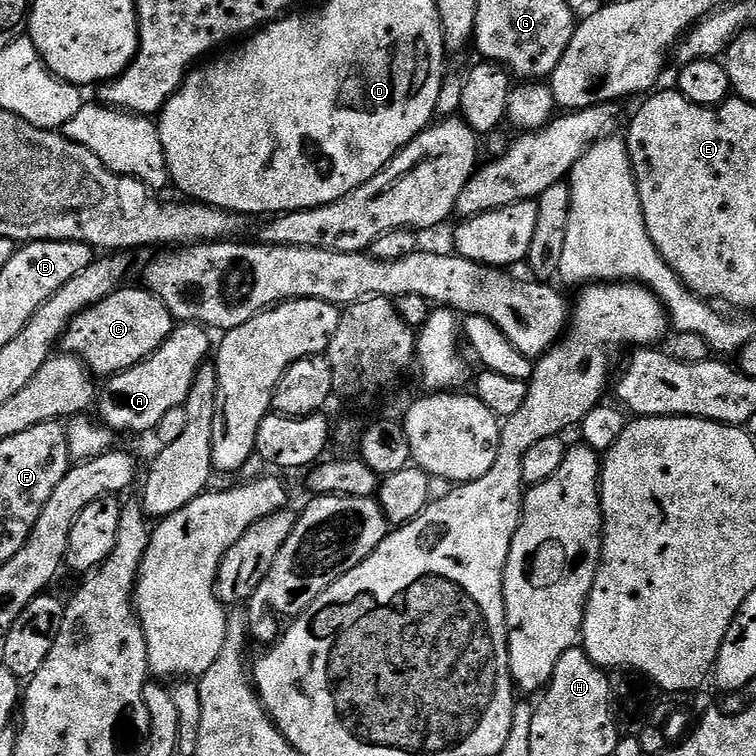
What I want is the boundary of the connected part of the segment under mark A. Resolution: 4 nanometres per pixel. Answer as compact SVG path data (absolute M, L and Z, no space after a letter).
M177 323L172 333L162 342L162 346L155 348L148 358L141 364L135 364L133 368L127 368L125 372L117 372L115 376L103 385L98 396L99 419L107 424L117 434L128 432L151 433L158 426L158 421L175 408L183 408L186 398L190 394L190 386L194 386L194 378L200 367L209 359L214 344L208 341L209 329L198 324Z

